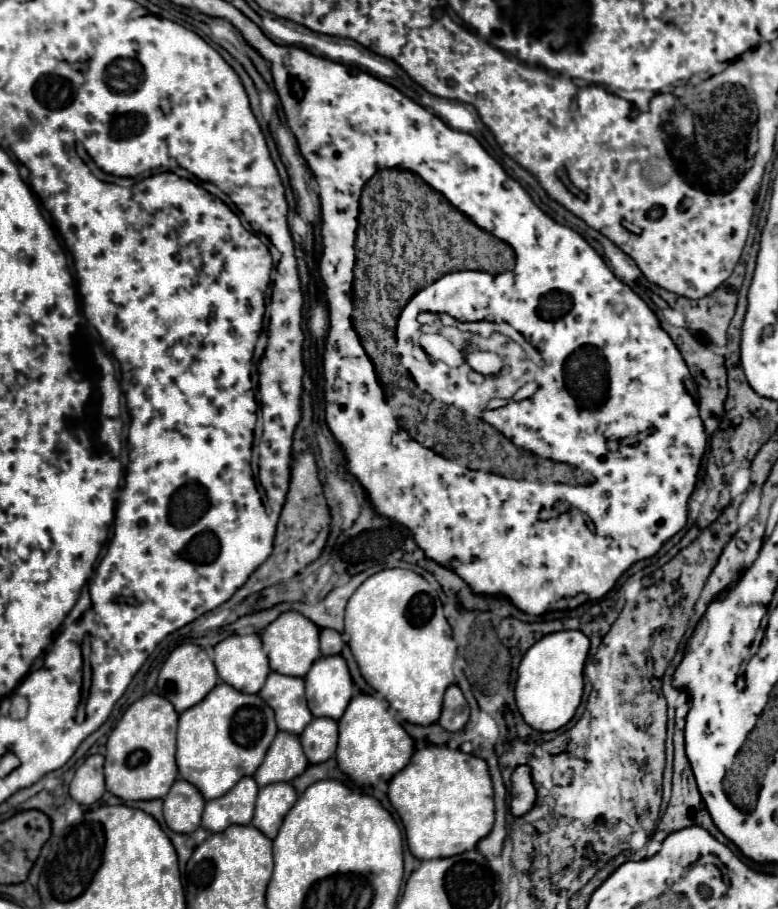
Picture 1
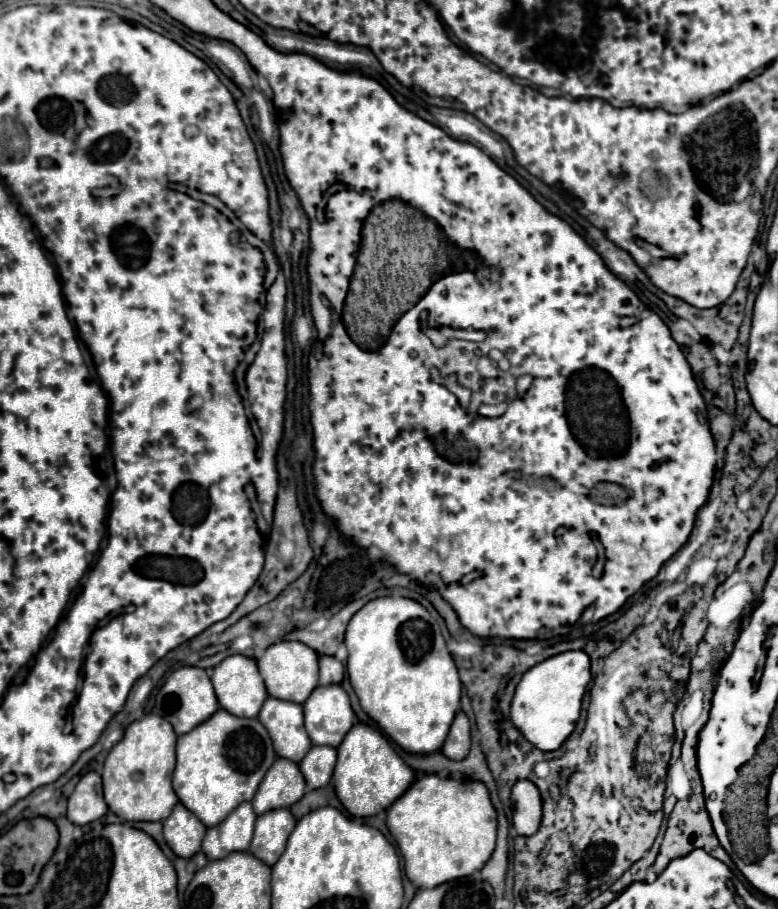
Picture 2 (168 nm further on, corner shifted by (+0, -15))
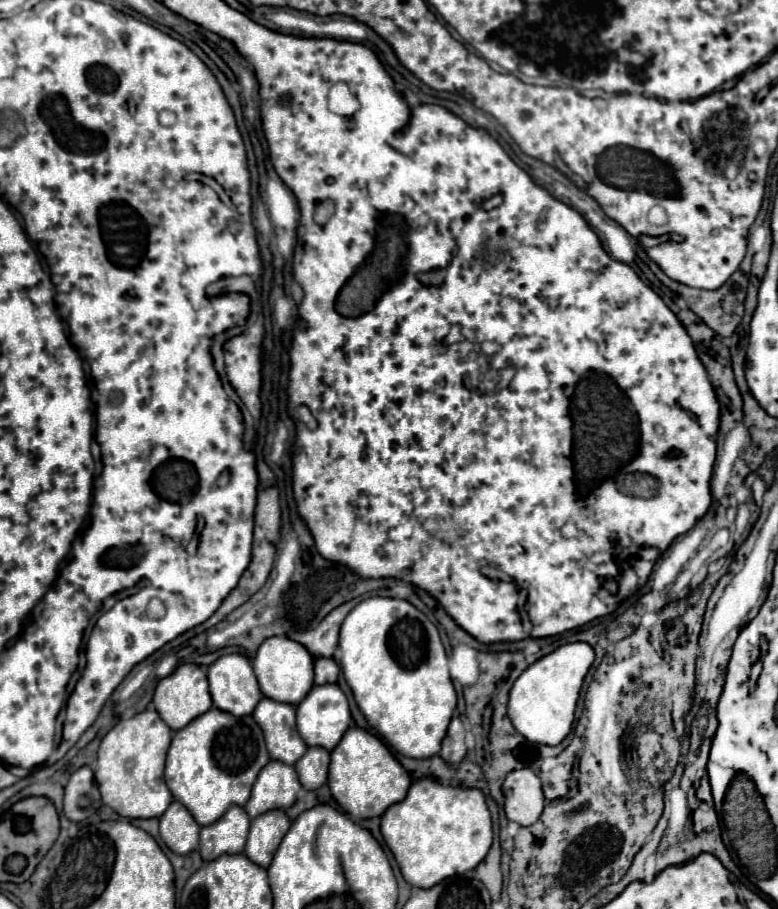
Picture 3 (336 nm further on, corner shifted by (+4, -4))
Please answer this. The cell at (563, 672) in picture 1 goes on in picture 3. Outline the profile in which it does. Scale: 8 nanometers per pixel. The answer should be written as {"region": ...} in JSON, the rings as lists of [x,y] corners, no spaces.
{"region":[[[567,643],[555,649],[553,653],[537,659],[529,665],[515,681],[509,693],[509,719],[513,727],[531,743],[539,745],[557,745],[561,743],[573,725],[575,705],[579,699],[579,691],[583,685],[583,677],[587,675],[595,653],[587,643]]]}

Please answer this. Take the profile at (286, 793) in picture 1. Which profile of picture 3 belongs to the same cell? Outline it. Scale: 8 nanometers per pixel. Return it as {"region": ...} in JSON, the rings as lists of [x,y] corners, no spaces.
{"region":[[[273,809],[271,813],[261,813],[251,821],[245,855],[261,865],[267,867],[271,863],[271,857],[275,849],[279,847],[279,841],[283,839],[283,833],[287,833],[291,821],[285,815],[283,809]]]}

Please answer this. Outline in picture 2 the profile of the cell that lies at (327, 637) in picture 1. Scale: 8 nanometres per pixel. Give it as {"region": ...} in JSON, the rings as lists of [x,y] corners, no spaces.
{"region":[[[321,656],[319,658],[319,684],[339,684],[343,680],[343,664],[333,656]]]}

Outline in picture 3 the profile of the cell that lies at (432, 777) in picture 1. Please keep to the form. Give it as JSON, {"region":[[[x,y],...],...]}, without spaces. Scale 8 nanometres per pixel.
{"region":[[[423,777],[411,783],[407,797],[395,805],[391,805],[383,813],[381,821],[381,833],[389,845],[389,849],[395,855],[395,861],[401,867],[401,873],[405,881],[413,887],[429,889],[431,885],[437,885],[443,881],[443,877],[453,877],[465,871],[475,869],[479,861],[487,855],[493,839],[491,831],[491,813],[485,803],[485,795],[477,787],[451,787],[451,785],[441,785],[439,781],[431,777]]]}

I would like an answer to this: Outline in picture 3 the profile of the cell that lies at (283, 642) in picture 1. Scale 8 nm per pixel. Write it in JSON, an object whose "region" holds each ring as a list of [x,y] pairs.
{"region":[[[289,637],[265,639],[257,649],[255,657],[251,659],[263,695],[279,697],[279,701],[295,701],[295,705],[303,699],[303,693],[307,693],[307,689],[311,689],[313,685],[313,661],[313,655],[301,643]]]}

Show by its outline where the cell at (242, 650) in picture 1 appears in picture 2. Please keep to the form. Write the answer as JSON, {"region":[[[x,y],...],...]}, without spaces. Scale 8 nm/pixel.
{"region":[[[229,656],[215,666],[211,676],[221,708],[233,716],[257,716],[267,690],[255,660],[247,656]]]}

